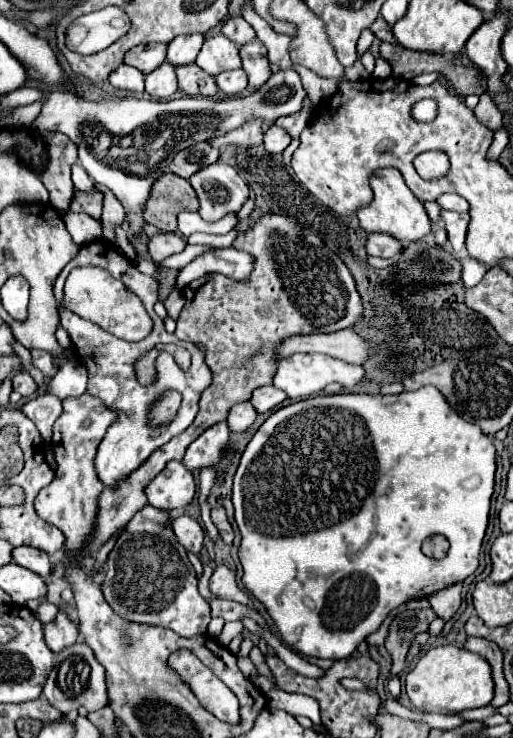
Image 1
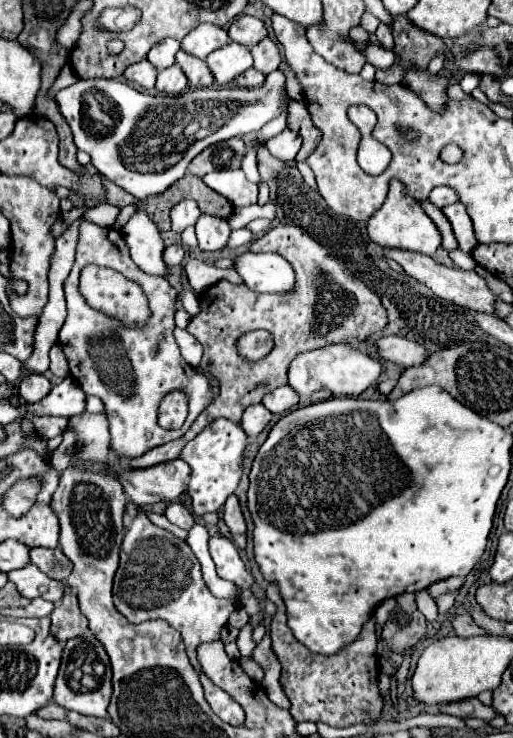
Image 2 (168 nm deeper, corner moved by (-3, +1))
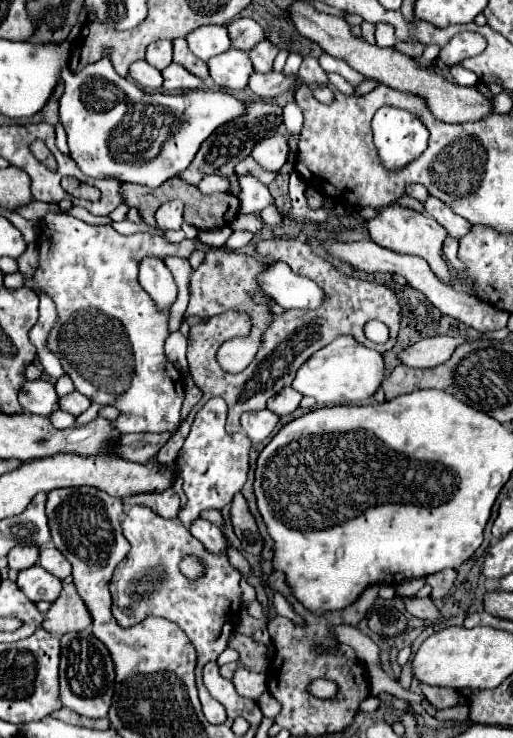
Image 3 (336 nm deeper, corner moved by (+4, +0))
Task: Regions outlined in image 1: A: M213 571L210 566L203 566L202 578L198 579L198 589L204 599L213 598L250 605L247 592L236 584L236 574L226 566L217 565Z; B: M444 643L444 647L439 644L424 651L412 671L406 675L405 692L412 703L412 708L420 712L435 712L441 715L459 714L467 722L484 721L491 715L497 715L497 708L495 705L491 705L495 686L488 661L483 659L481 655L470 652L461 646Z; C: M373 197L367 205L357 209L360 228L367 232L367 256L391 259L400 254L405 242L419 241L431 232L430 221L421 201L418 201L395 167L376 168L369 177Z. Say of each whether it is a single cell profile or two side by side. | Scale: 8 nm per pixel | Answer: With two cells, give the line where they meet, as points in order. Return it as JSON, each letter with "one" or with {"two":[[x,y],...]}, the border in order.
{"A":{"two":[[213,571],[208,580],[208,589],[214,597]]},"B":{"two":[[490,704],[464,709],[458,713]]},"C":{"two":[[367,234],[371,231],[383,232],[395,236],[403,243]]}}

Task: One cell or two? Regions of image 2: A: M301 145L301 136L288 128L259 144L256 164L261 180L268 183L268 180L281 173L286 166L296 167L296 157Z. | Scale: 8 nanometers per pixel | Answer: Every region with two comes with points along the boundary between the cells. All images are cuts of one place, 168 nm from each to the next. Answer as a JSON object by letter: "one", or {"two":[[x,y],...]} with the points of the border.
{"A":{"two":[[263,144],[274,157],[286,163],[292,160],[295,161]]}}

